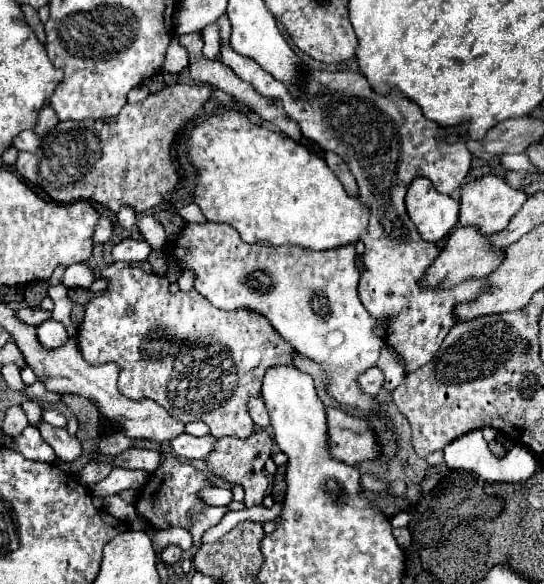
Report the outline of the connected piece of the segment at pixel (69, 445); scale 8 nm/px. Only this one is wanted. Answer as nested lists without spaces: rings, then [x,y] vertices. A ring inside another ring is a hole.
[[[42,422],[40,434],[52,446],[52,450],[56,452],[56,456],[62,462],[74,462],[74,460],[80,458],[82,446],[80,446],[78,438],[72,440],[72,436],[68,434],[66,428],[56,428],[56,426],[50,426],[50,424],[44,424]]]

